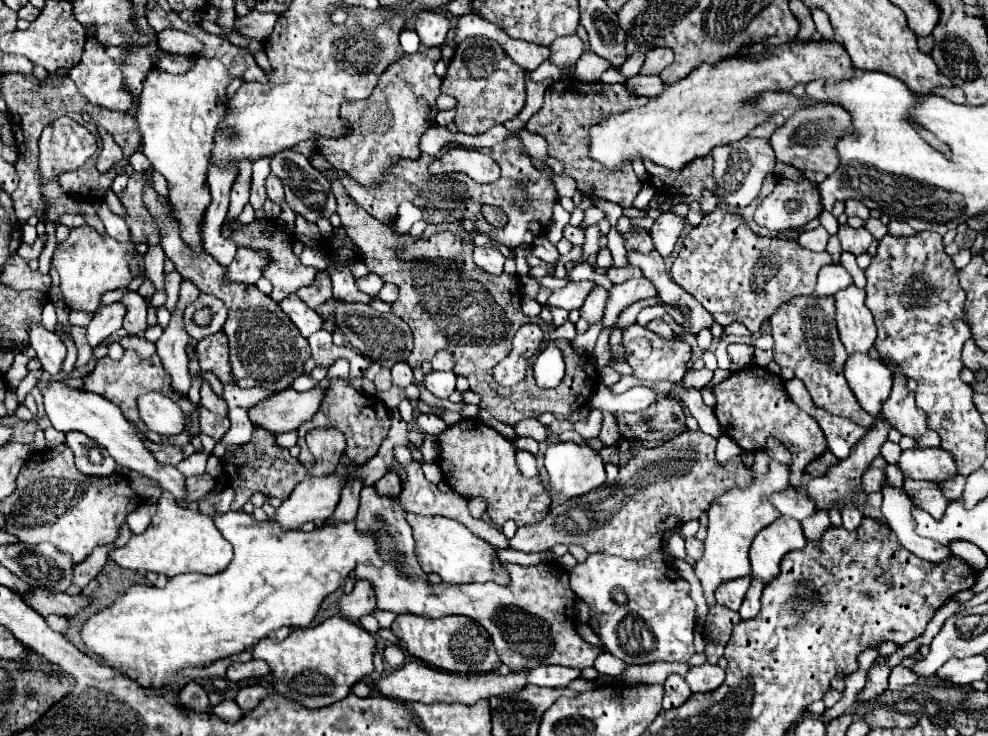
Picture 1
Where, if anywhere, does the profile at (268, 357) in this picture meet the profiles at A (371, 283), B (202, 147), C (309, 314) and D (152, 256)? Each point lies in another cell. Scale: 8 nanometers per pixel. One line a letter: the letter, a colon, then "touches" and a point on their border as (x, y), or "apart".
A: apart
B: touches (179, 230)
C: touches (291, 321)
D: touches (162, 250)

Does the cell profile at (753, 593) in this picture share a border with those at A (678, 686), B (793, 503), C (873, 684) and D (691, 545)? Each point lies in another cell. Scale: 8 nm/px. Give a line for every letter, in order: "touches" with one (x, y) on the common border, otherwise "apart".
A: apart
B: apart
C: apart
D: apart

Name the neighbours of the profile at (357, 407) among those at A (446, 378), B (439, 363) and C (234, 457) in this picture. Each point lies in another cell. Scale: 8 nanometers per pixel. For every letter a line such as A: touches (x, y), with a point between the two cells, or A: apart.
A: apart
B: apart
C: touches (301, 464)

